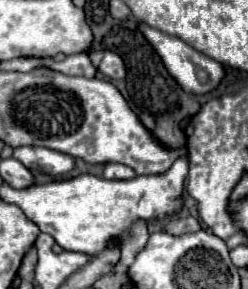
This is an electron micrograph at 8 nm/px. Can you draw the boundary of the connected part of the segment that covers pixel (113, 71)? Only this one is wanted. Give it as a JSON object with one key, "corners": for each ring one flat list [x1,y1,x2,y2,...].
{"corners":[[106,52,100,66,98,66,98,72,102,72,104,76,112,78,112,80,122,80,126,76,126,68,124,68,124,62,118,54,114,52]]}

